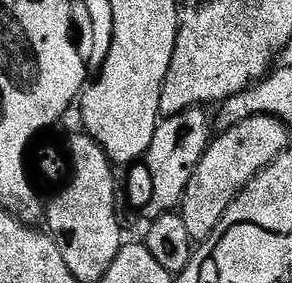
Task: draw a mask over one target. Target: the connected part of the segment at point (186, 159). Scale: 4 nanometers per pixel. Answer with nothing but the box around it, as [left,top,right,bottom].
[144,108,212,218]

